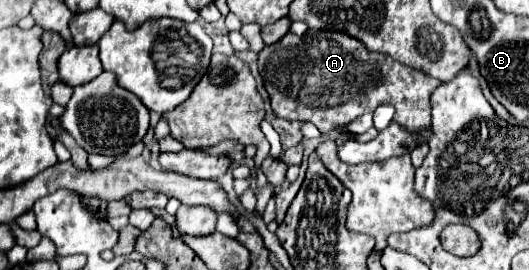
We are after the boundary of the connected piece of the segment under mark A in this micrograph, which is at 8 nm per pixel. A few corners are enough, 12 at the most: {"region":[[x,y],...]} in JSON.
{"region":[[289,31],[259,53],[277,117],[349,125],[391,103],[431,123],[439,81],[349,35]]}

